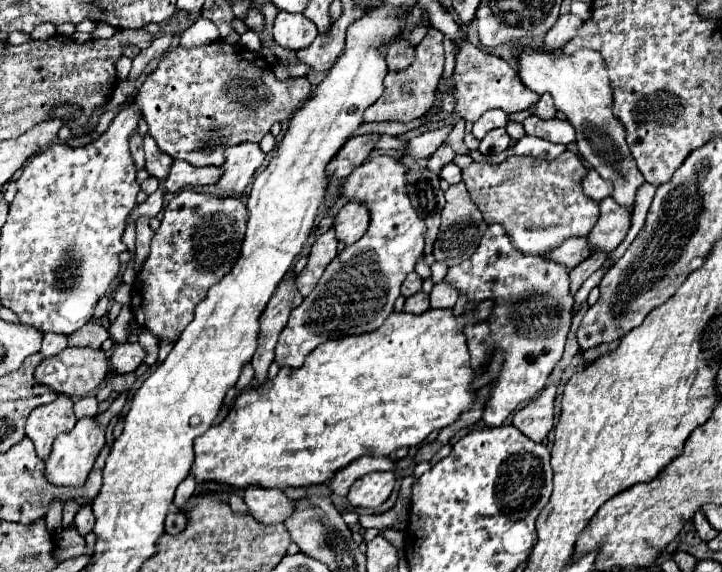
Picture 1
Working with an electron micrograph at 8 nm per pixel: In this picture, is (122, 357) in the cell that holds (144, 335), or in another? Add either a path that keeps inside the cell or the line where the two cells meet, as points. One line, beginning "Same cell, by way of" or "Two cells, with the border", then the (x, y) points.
Two cells, with the border (138, 342), (146, 350), (144, 363)

